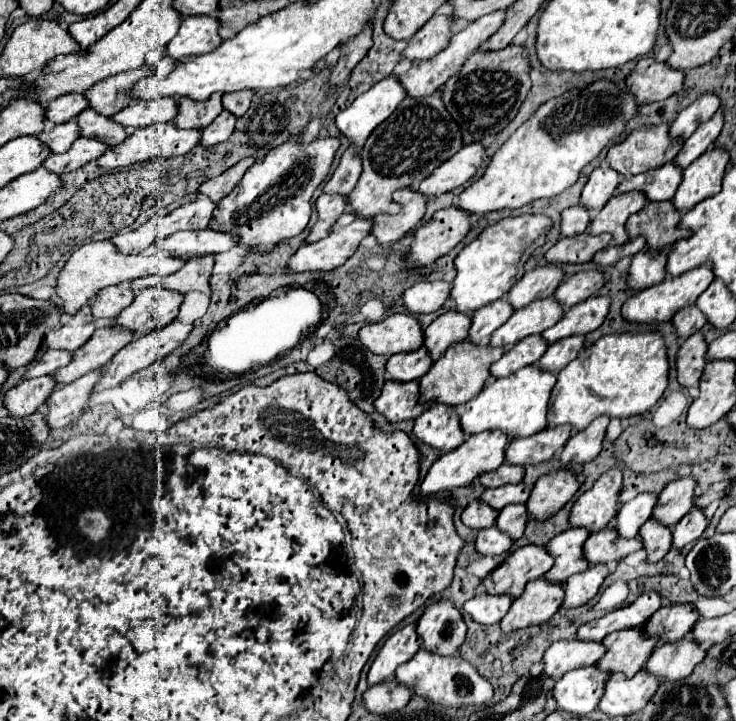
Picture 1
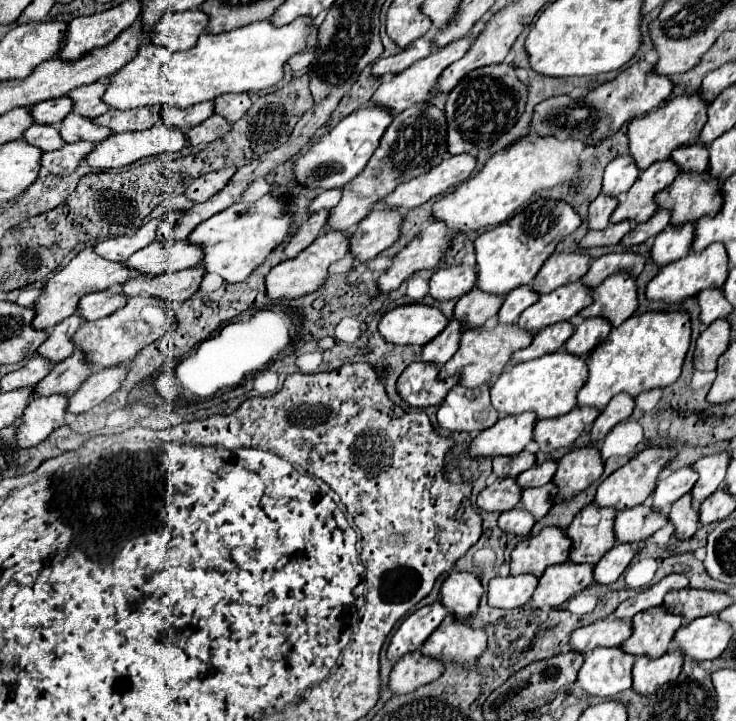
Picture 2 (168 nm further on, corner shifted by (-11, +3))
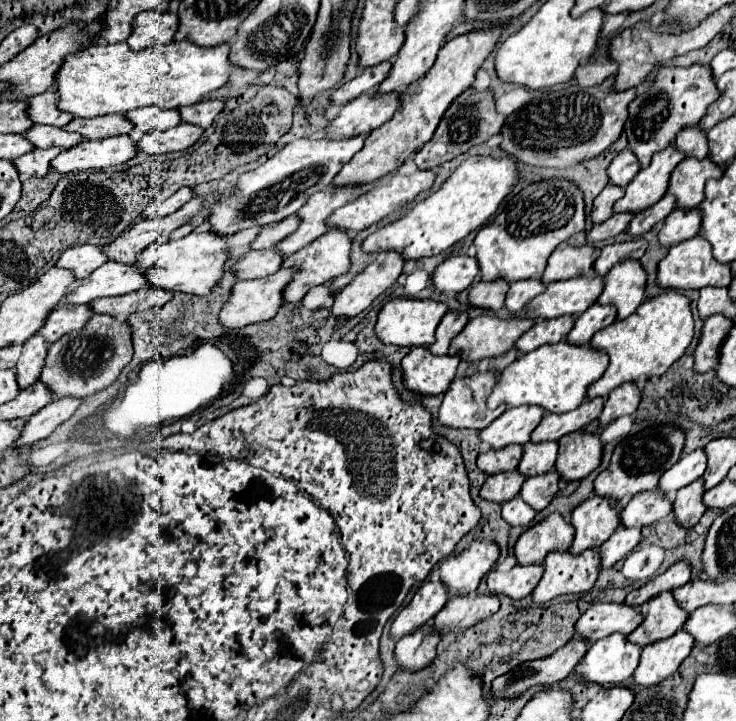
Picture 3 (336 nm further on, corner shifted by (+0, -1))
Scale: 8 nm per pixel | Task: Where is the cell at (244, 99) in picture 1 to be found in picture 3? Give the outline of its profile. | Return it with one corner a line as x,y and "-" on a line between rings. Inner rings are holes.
212,98
212,100
200,102
200,104
192,104
188,108
180,108
180,118
186,124
208,128
212,124
212,120
222,112
222,108
224,108
224,102

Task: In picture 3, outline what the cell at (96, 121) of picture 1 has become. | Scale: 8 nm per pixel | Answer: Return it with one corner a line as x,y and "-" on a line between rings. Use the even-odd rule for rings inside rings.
32,126
28,132
24,132
24,136
28,136
28,140
32,140
36,148
50,148
50,146
72,148
82,140
78,134
52,126

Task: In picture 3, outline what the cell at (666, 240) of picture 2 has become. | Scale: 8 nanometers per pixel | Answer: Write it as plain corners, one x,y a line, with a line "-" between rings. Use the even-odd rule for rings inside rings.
680,208
672,210
662,226
658,238
662,244
672,246
682,240
694,238
700,232
700,210
692,208
692,212
680,212

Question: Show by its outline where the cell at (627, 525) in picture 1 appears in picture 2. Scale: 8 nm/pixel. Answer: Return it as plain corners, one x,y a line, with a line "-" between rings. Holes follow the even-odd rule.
681,468
677,472
671,472
651,494
653,496
651,510
667,514
673,502
677,502
687,492
691,492
695,480
697,480
697,474
693,472
693,468

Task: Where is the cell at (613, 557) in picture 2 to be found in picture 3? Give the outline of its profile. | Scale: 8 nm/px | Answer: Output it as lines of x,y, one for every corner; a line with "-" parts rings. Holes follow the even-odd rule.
618,526
616,532
598,548
602,556
602,568
612,568
618,560
622,560
632,548
642,540
640,528
624,528

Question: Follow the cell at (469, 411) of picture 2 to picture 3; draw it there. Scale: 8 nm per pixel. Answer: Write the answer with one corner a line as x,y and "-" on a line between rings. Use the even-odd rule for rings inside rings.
498,370
476,372
466,378
454,378
440,406
440,424
452,428
482,430
492,424
506,408
490,410
486,400
496,384

